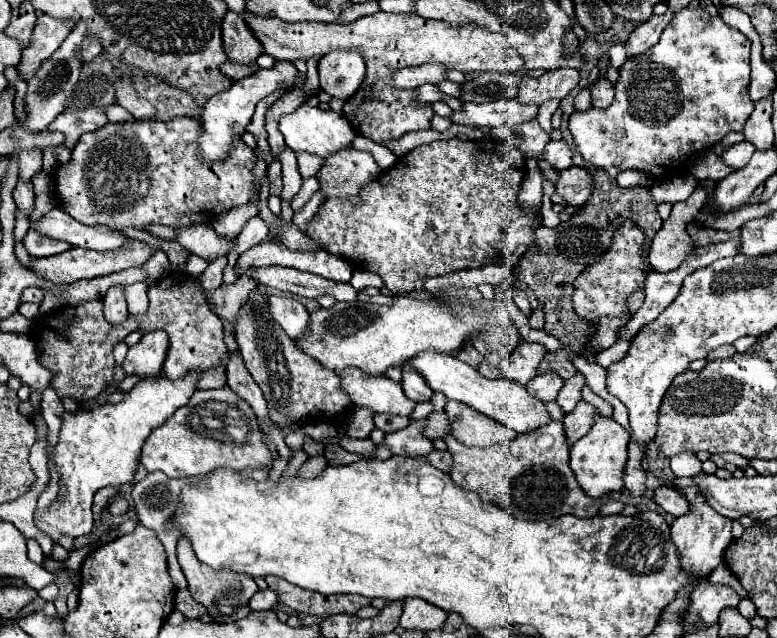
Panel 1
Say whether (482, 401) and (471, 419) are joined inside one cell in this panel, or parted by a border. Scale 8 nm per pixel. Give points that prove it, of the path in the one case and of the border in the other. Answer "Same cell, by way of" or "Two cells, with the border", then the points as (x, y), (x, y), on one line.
Two cells, with the border (448, 399), (467, 404), (467, 406), (474, 408), (477, 412), (506, 424), (516, 435)

